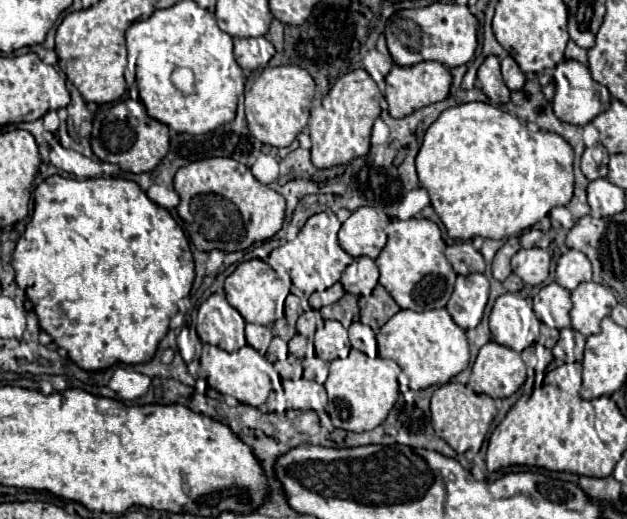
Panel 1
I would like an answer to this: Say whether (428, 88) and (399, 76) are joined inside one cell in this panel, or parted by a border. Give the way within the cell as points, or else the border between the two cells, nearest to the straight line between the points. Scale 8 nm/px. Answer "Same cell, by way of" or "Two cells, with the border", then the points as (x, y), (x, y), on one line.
Same cell, by way of (415, 82)

